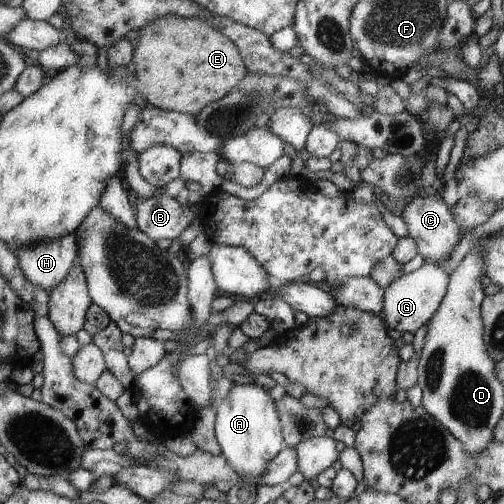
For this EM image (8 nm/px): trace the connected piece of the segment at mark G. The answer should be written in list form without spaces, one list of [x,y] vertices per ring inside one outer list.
[[[426,262],[421,268],[410,274],[403,274],[392,285],[384,289],[382,312],[386,318],[386,326],[400,333],[416,333],[419,328],[433,319],[441,308],[448,290],[450,274],[444,272],[438,263]]]

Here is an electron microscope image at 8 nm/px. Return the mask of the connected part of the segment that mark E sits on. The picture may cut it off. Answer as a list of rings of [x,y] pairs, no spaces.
[[[166,16],[140,30],[131,69],[149,105],[196,116],[212,102],[225,98],[246,77],[248,66],[228,36],[202,18]]]

